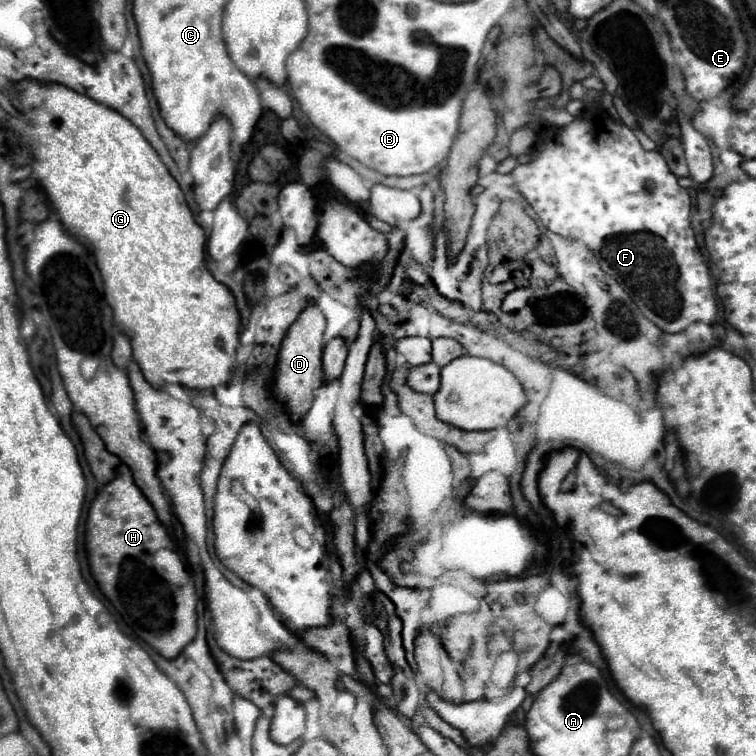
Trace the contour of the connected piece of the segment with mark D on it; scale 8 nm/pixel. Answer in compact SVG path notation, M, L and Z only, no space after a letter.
M309 302L309 306L297 316L295 324L291 324L285 340L281 342L275 396L287 404L291 420L295 420L295 422L299 422L307 414L307 410L311 408L311 402L313 402L311 392L317 386L321 386L325 380L323 366L321 366L323 334L325 334L325 316L313 302Z

